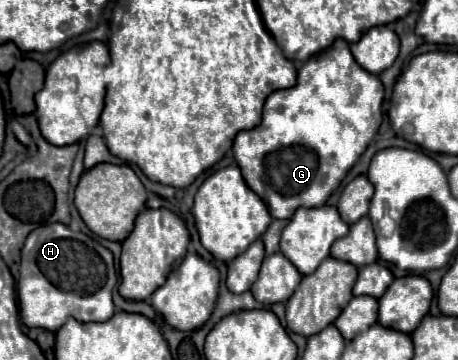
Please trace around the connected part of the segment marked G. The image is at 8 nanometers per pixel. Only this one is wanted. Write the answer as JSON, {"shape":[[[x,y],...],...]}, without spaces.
{"shape":[[[341,38],[301,66],[299,80],[293,88],[277,90],[267,98],[261,124],[237,134],[233,154],[247,186],[259,194],[273,218],[289,220],[297,208],[319,208],[327,202],[379,130],[381,102],[381,80],[375,74],[367,74],[367,70],[355,62],[349,44]]]}

